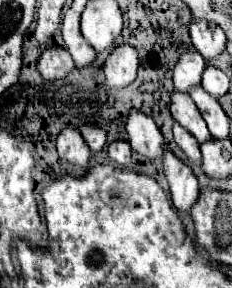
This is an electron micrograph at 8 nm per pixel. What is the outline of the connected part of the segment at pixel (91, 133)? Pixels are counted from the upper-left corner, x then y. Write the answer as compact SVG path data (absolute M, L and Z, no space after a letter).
M82 125L82 127L80 127L80 133L82 133L86 145L90 147L90 153L92 153L92 155L96 155L98 151L104 149L104 145L106 145L106 131L104 131L104 129Z

